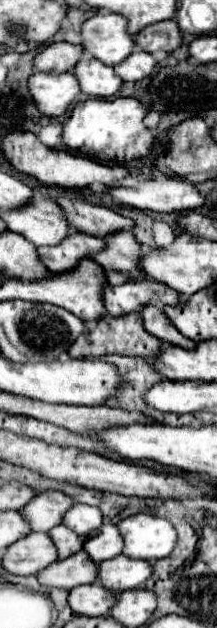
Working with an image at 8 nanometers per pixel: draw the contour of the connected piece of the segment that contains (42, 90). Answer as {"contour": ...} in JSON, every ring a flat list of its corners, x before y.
{"contour":[[35,72,29,78,29,92,39,112,47,116,61,116,81,94,81,88,73,72,65,72,65,74]]}

